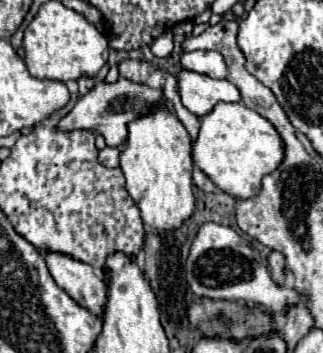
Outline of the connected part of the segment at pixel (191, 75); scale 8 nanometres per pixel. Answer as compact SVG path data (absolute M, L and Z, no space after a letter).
M182 70L178 78L182 104L198 118L210 114L218 102L242 102L238 88L228 80L214 80L190 70Z

